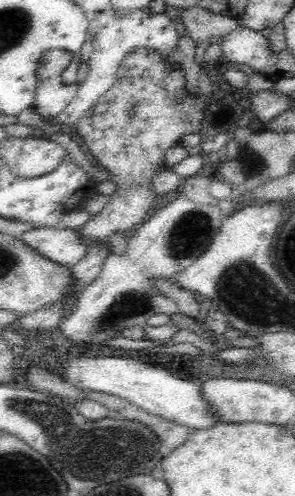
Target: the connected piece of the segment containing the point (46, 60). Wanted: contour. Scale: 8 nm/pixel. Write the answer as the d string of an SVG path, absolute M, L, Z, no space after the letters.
M55 48L43 52L39 60L39 84L31 109L43 118L58 115L76 94L75 86L65 86L61 81L61 74L71 58L72 54L67 50Z

